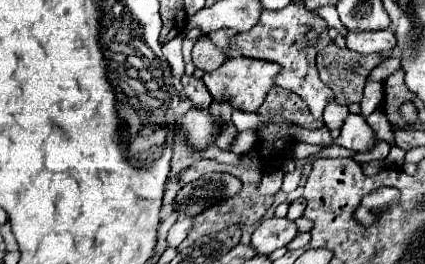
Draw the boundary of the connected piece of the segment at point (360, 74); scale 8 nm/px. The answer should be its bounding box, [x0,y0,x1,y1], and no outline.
[316,41,378,105]

